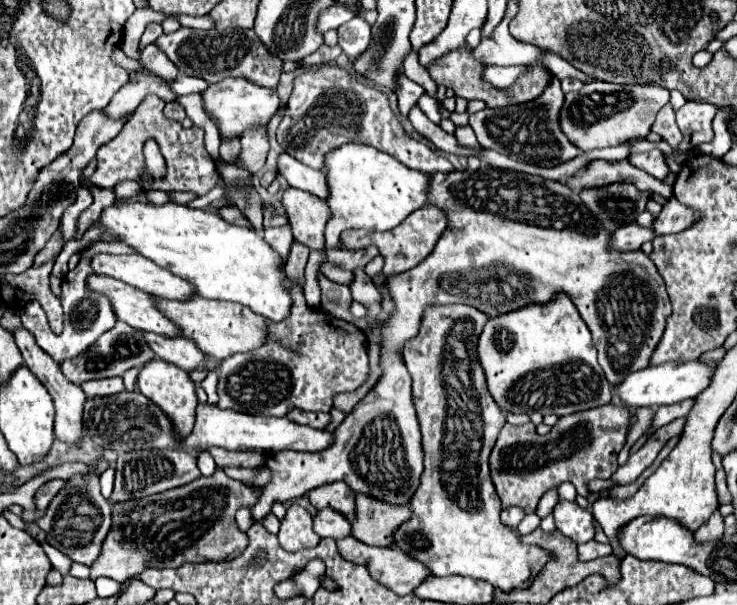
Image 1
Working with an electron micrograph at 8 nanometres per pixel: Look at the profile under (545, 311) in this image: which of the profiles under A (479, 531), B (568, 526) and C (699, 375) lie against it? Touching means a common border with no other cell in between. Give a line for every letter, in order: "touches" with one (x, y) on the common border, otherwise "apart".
A: touches (483, 371)
B: apart
C: touches (611, 392)

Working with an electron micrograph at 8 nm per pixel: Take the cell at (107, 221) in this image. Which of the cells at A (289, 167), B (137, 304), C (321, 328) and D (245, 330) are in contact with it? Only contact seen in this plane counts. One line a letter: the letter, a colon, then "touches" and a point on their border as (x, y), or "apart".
A: apart
B: apart
C: touches (290, 303)
D: touches (231, 302)

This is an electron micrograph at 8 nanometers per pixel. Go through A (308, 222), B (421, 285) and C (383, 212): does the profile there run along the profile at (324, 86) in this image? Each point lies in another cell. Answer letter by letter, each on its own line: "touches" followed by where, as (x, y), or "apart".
A: apart
B: touches (442, 172)
C: touches (377, 150)

